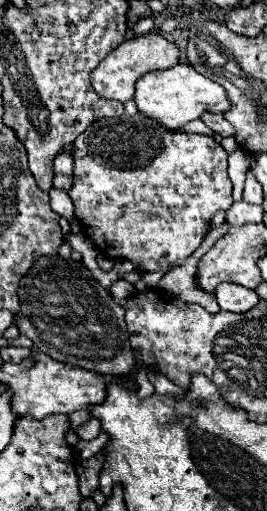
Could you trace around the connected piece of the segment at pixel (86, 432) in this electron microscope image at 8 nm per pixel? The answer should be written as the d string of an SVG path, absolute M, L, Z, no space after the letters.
M92 418L90 421L81 424L75 429L75 433L82 439L90 441L96 438L101 432L101 423L98 419Z

